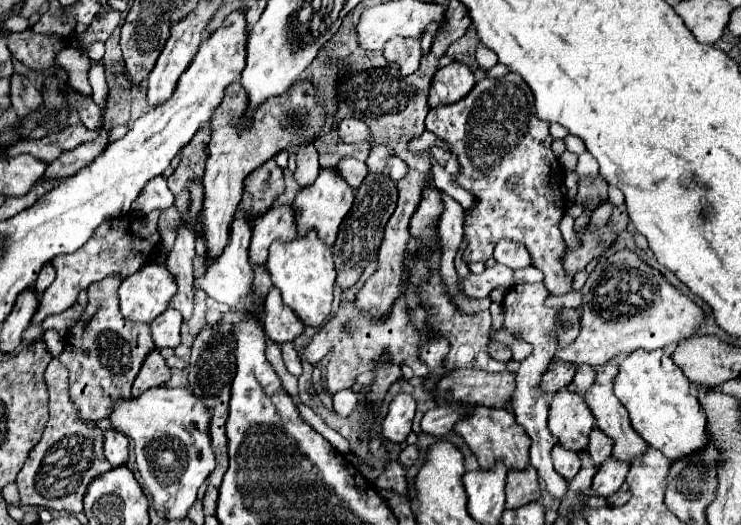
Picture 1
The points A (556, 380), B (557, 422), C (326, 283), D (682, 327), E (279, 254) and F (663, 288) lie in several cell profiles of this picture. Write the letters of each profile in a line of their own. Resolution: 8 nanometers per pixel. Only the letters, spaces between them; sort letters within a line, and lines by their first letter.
A
B
C E
D F

